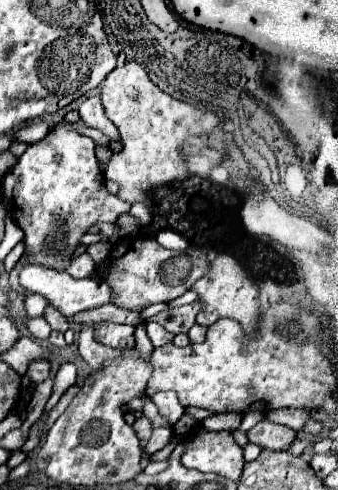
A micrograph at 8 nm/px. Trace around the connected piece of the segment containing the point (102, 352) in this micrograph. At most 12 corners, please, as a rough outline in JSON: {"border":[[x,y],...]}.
{"border":[[93,325],[79,331],[79,353],[91,367],[117,357],[117,349],[97,343]]}

